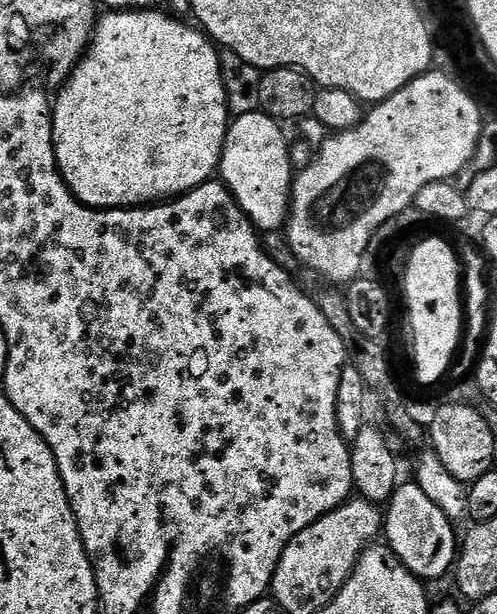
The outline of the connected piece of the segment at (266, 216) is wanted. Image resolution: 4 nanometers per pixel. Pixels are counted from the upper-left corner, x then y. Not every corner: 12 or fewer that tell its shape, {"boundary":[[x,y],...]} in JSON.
{"boundary":[[233,117],[219,177],[260,232],[288,221],[281,123]]}

